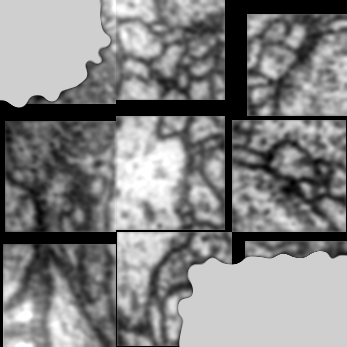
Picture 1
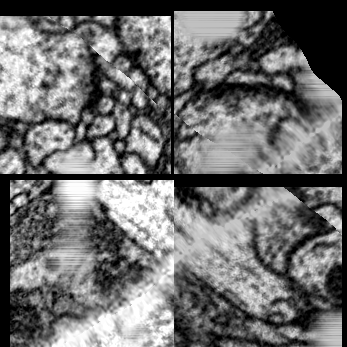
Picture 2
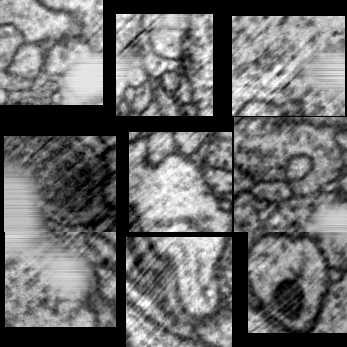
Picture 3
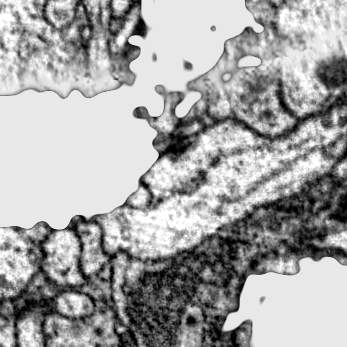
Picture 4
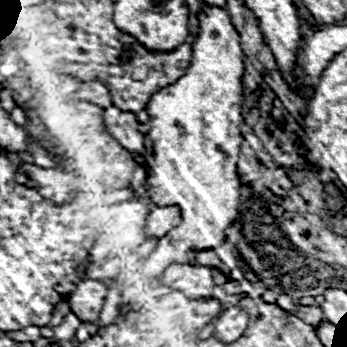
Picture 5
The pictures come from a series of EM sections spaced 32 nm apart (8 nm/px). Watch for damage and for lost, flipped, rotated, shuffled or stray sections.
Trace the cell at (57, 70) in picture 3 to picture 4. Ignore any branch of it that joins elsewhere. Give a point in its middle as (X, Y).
(62, 249)

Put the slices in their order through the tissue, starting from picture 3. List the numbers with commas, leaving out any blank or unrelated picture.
3, 1, 5, 2, 4

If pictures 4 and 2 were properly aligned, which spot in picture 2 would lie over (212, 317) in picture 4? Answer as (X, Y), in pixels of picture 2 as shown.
(66, 281)

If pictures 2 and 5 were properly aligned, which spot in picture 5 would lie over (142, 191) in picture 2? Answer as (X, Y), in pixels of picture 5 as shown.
(189, 207)

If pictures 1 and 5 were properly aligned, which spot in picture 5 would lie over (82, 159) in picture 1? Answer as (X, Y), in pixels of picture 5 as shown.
(264, 189)

